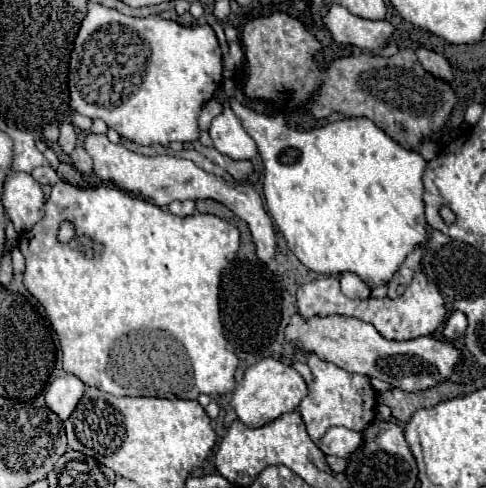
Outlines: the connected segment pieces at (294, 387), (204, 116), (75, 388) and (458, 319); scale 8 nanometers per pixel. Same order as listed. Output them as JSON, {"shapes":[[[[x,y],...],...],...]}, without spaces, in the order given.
{"shapes":[[[[263,358],[245,370],[243,380],[237,384],[233,392],[231,406],[235,408],[239,420],[243,420],[247,426],[263,426],[265,422],[271,422],[273,418],[279,418],[285,412],[297,410],[299,402],[307,394],[307,384],[293,366],[283,364],[275,358]]],[[[209,100],[209,102],[203,106],[203,110],[201,110],[199,126],[201,126],[203,130],[209,130],[211,120],[213,120],[217,114],[221,114],[221,110],[223,110],[223,106],[221,106],[217,100]]],[[[65,374],[63,378],[53,380],[45,388],[45,404],[61,420],[67,420],[73,414],[77,402],[81,400],[83,390],[85,390],[85,386],[83,386],[83,382],[77,376]]],[[[453,312],[453,314],[447,318],[445,326],[443,326],[443,336],[445,336],[445,340],[449,340],[449,342],[461,342],[461,338],[463,338],[463,334],[465,334],[465,326],[467,326],[465,314]]]]}

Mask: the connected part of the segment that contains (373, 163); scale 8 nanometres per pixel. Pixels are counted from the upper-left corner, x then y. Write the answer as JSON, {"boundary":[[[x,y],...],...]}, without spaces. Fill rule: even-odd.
{"boundary":[[[231,76],[223,78],[223,90],[235,116],[243,122],[247,134],[255,140],[259,156],[263,158],[265,178],[263,194],[277,228],[285,236],[289,250],[317,274],[353,272],[369,286],[389,282],[397,266],[405,260],[409,250],[425,242],[427,224],[423,214],[423,170],[425,160],[419,152],[405,150],[379,130],[369,118],[343,118],[313,130],[289,128],[283,116],[259,114],[235,100],[235,82]]]}

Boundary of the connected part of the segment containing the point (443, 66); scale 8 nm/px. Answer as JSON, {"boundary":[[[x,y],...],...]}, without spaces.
{"boundary":[[[419,48],[415,54],[417,54],[419,64],[423,66],[423,70],[427,70],[429,74],[433,74],[435,78],[441,78],[445,82],[453,82],[455,80],[449,62],[443,56],[439,56],[439,54],[431,52],[431,50],[425,50],[425,48]]]}

